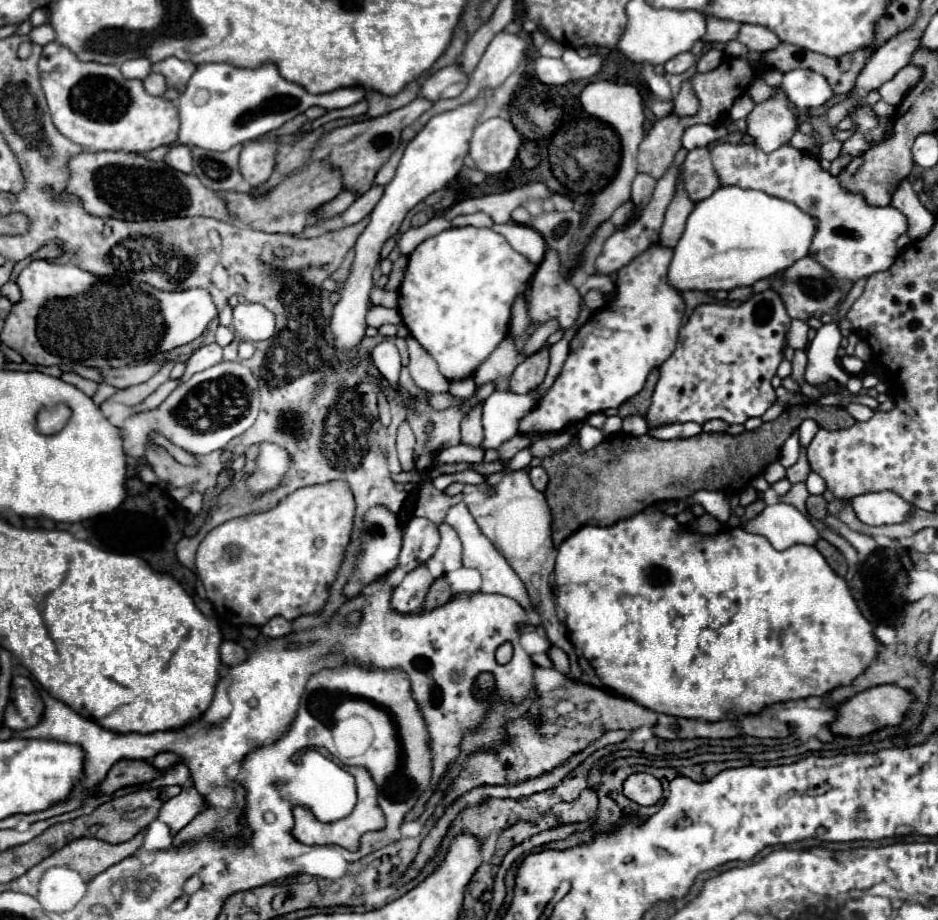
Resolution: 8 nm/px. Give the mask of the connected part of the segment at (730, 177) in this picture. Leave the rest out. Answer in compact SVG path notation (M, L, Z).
M720 143L720 145L712 147L712 163L714 163L714 169L716 169L722 185L738 185L744 189L764 191L768 195L790 201L790 203L798 205L804 213L816 217L818 219L818 231L812 239L810 255L818 263L822 263L838 281L844 281L842 287L850 287L852 283L848 283L848 281L856 281L860 277L870 277L872 273L888 269L892 265L892 261L896 259L896 239L902 233L906 233L906 229L908 229L906 217L900 211L896 211L892 205L870 207L860 195L844 191L840 187L838 179L832 177L828 171L824 171L812 155L798 151L792 145L782 145L780 149L776 149L772 153L764 153L756 145L748 145L748 143L738 143L738 145Z

